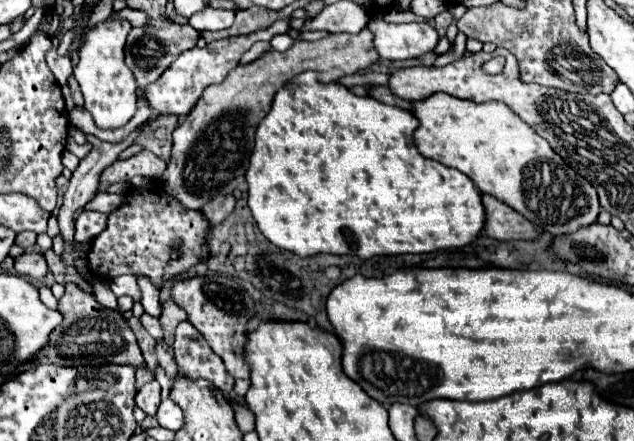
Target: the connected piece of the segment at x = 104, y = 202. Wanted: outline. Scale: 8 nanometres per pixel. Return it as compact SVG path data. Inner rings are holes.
M98 192L92 202L86 204L86 210L96 210L102 214L114 212L122 202L122 194L108 194L108 192Z

